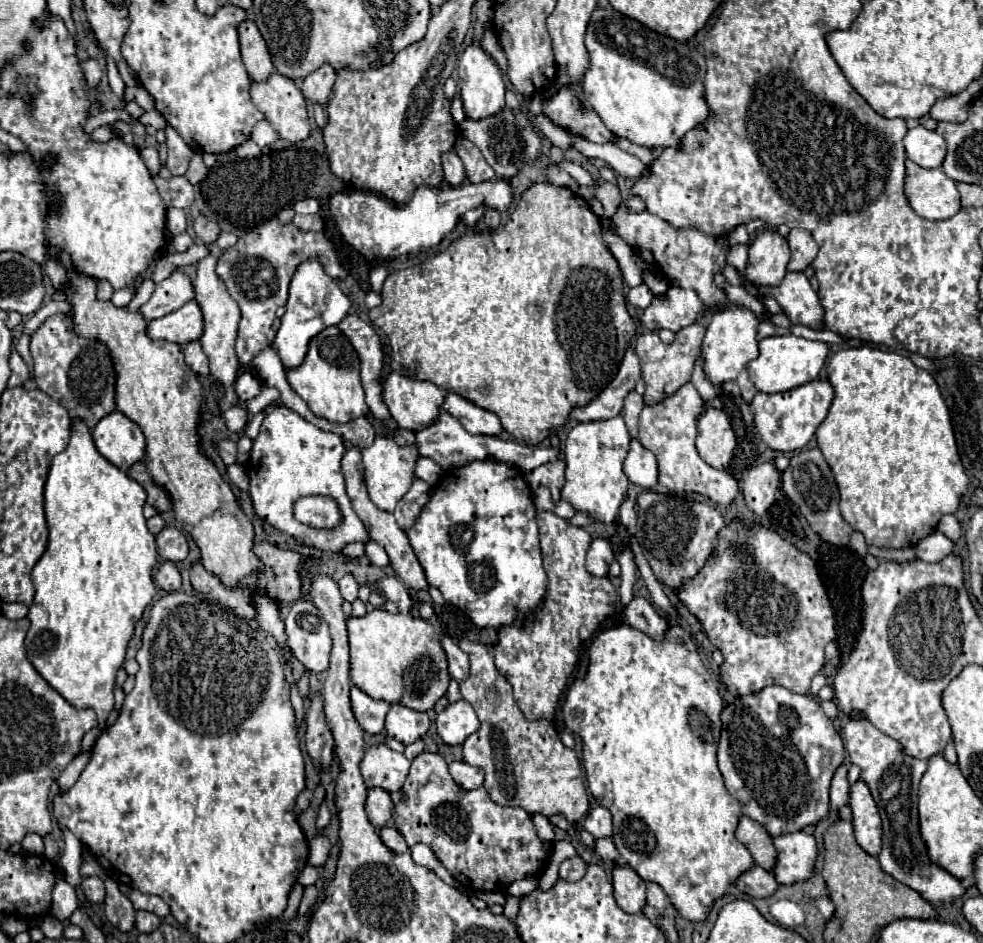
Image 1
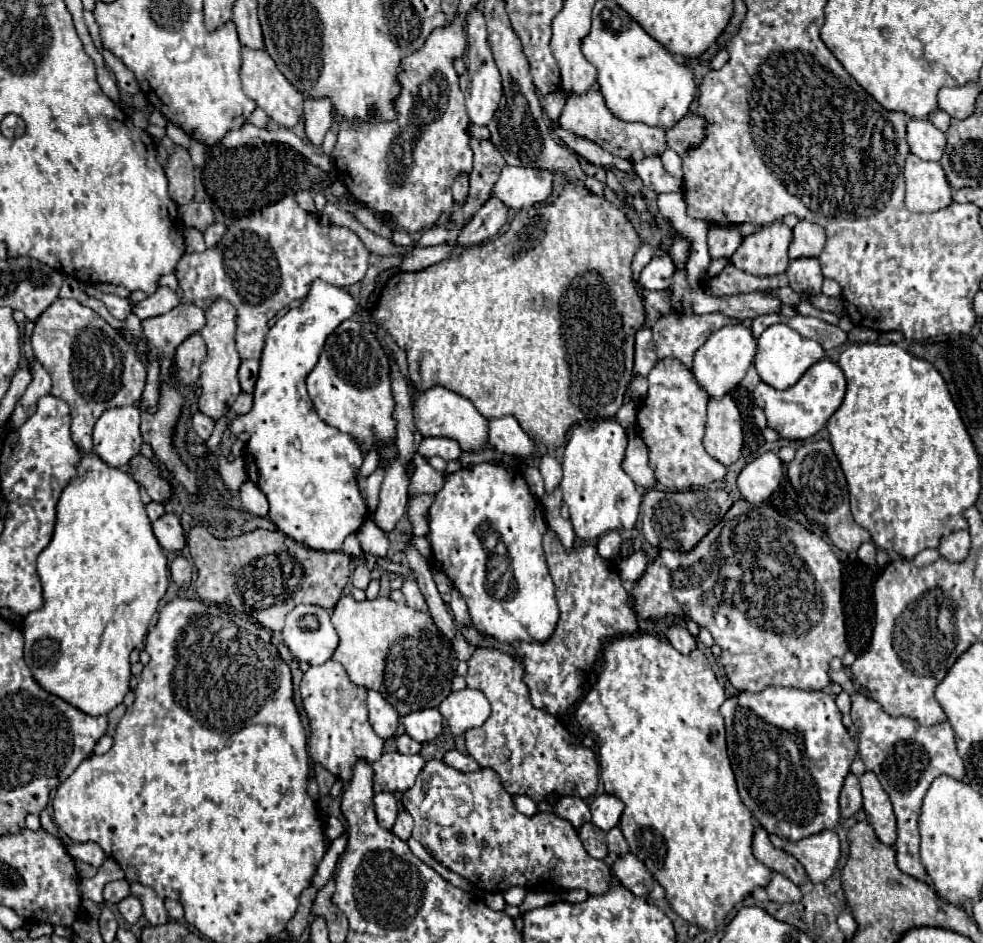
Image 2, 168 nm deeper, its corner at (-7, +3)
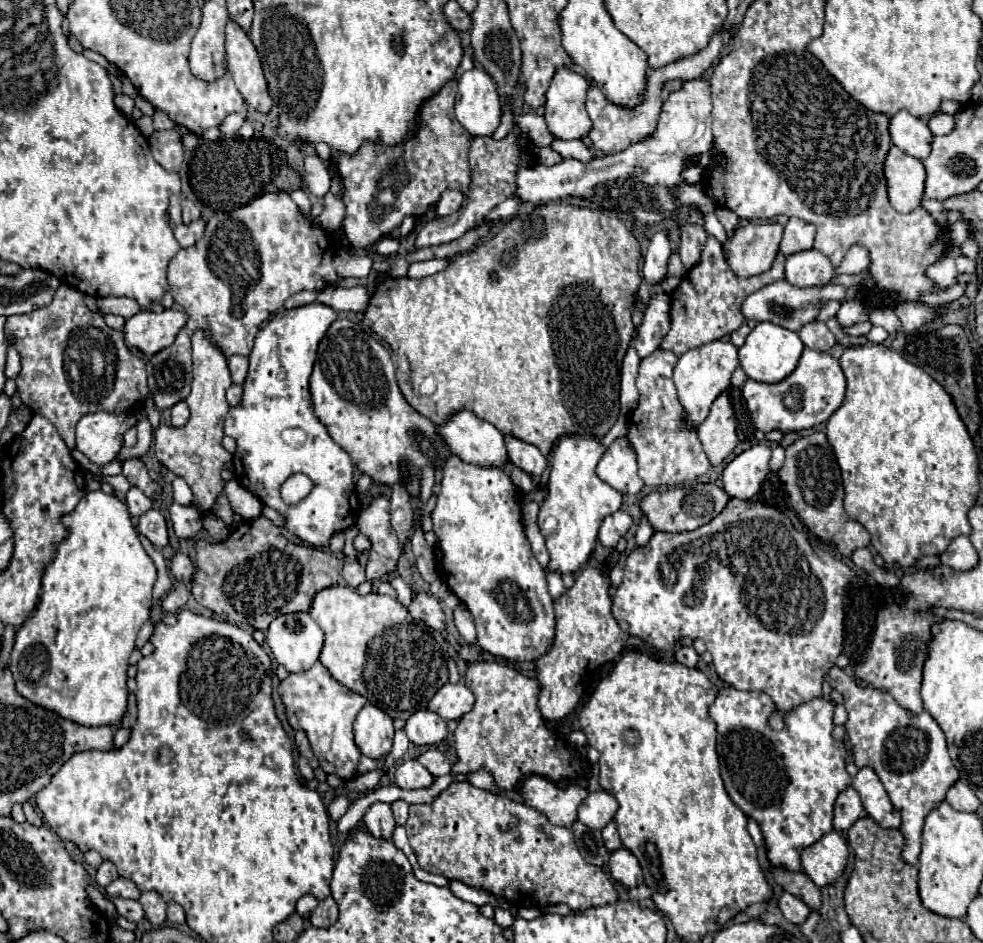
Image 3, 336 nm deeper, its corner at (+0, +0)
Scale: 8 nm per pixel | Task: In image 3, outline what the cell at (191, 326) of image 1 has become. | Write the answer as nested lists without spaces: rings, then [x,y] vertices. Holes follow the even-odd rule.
[[[174,308],[162,312],[138,312],[124,324],[126,346],[130,350],[140,350],[150,358],[176,340],[176,334],[186,320],[186,312]]]

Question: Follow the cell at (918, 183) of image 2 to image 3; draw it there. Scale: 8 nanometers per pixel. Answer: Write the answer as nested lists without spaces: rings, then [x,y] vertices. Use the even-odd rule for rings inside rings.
[[[894,144],[886,154],[884,176],[888,186],[888,200],[898,212],[912,212],[920,206],[924,194],[926,170],[918,158],[908,156]]]

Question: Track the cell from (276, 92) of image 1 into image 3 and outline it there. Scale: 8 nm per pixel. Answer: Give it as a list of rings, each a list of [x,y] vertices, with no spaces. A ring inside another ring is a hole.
[[[228,20],[226,24],[226,54],[230,76],[234,78],[242,98],[258,112],[270,112],[274,100],[268,94],[260,56],[252,40],[242,32],[242,28],[238,28],[238,24],[234,24],[234,20]]]

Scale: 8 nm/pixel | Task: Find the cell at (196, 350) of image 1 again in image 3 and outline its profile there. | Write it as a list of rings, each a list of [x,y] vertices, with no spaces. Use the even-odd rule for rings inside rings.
[[[182,328],[172,346],[148,358],[146,372],[154,406],[160,412],[164,408],[170,408],[178,400],[184,400],[190,394],[192,386],[190,334]]]

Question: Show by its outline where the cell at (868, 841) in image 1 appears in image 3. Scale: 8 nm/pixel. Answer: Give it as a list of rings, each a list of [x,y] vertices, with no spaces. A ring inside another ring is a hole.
[[[860,768],[852,778],[852,788],[858,790],[862,804],[870,818],[874,818],[884,828],[900,826],[900,812],[890,802],[880,778],[872,768]]]

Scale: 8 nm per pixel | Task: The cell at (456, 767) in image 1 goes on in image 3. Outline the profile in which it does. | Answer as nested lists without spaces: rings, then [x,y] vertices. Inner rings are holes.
[[[430,748],[430,750],[426,750],[424,754],[420,754],[420,756],[418,756],[418,762],[420,762],[422,766],[426,766],[426,768],[430,770],[430,774],[434,774],[434,776],[450,774],[450,768],[452,768],[450,760],[448,760],[442,752],[438,752],[436,748]]]

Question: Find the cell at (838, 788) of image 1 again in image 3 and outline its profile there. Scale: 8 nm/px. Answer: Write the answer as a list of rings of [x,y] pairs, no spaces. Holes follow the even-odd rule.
[[[850,786],[844,792],[838,794],[836,804],[834,804],[834,828],[846,832],[860,816],[862,816],[864,808],[860,802],[858,792]]]

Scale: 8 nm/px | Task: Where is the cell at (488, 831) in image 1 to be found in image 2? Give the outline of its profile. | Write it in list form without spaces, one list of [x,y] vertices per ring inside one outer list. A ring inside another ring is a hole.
[[[431,759],[417,775],[415,785],[403,793],[401,803],[415,821],[413,839],[443,867],[459,873],[485,893],[505,893],[505,889],[521,885],[527,891],[585,889],[589,895],[601,895],[611,885],[609,867],[587,855],[569,821],[555,813],[537,813],[535,817],[519,813],[493,769],[461,773],[439,759]],[[459,785],[467,785],[471,791],[473,809],[469,815],[459,815],[457,809],[465,805],[465,799],[447,795],[449,791],[437,795],[431,805],[425,805],[425,797],[433,787],[457,789]]]

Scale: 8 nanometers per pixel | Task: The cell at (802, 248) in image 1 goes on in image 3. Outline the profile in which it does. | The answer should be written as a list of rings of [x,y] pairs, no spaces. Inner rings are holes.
[[[790,218],[788,224],[784,226],[784,238],[780,244],[780,252],[784,256],[790,256],[794,252],[810,250],[814,242],[814,234],[816,234],[814,224],[808,224],[800,218]]]

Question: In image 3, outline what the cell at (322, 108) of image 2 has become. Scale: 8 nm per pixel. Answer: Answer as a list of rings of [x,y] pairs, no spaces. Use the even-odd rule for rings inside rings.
[[[302,144],[300,148],[306,154],[306,158],[304,158],[304,184],[312,196],[322,198],[330,190],[330,172],[328,172],[326,164],[314,154],[312,144]]]

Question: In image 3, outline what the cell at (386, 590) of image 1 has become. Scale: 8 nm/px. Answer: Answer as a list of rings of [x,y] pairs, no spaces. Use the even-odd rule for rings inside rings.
[[[418,594],[412,600],[412,604],[408,606],[408,612],[416,620],[424,620],[434,630],[444,630],[446,628],[446,614],[444,614],[438,598],[434,598],[434,596]]]

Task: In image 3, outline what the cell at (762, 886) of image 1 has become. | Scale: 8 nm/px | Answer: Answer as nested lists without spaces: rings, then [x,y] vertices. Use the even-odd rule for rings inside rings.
[[[782,892],[780,898],[778,898],[778,908],[782,910],[784,918],[792,924],[804,924],[806,922],[806,916],[812,912],[800,898],[788,894],[788,892]]]

